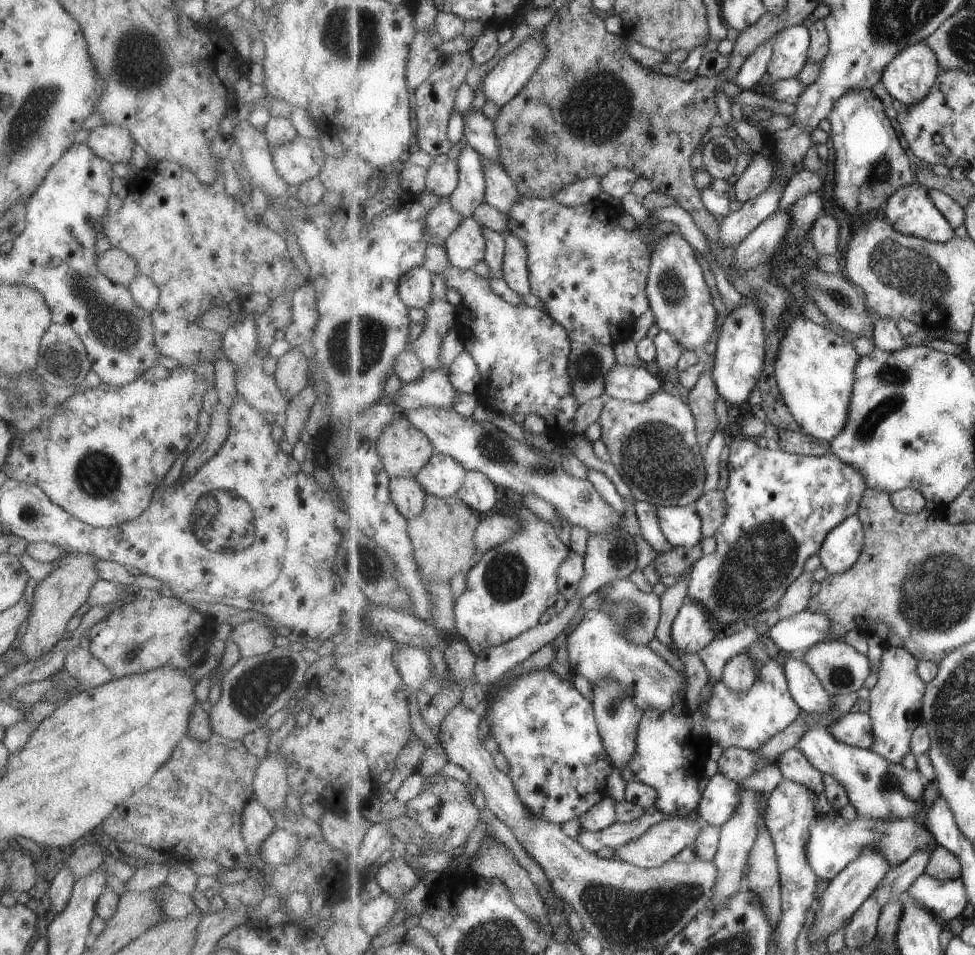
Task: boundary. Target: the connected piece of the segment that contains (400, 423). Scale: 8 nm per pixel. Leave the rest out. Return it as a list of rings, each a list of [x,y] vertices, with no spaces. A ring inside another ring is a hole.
[[[405,416],[385,428],[377,445],[391,478],[416,478],[436,454],[429,436]]]

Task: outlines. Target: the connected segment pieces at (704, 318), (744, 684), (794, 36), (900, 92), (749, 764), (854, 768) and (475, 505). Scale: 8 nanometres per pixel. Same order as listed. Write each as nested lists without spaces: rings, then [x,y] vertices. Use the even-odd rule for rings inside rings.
[[[679,232],[660,236],[651,254],[651,273],[648,279],[650,308],[660,331],[673,334],[685,350],[704,350],[717,330],[717,310],[713,296],[703,276],[703,268],[695,256],[695,249]]]
[[[746,649],[733,656],[725,666],[722,680],[733,692],[749,692],[751,686],[757,682],[757,674],[757,664]]]
[[[807,23],[781,30],[775,37],[773,57],[768,72],[775,80],[796,78],[805,64],[810,62],[809,50],[812,42]]]
[[[921,40],[901,50],[889,62],[882,82],[892,99],[911,106],[927,98],[940,72],[935,50],[926,44],[926,40]]]
[[[729,746],[722,752],[718,761],[719,772],[725,774],[733,782],[743,782],[745,778],[754,776],[756,772],[765,770],[772,762],[765,762],[757,751],[747,750],[742,747]]]
[[[809,724],[797,747],[815,768],[826,776],[835,776],[839,782],[843,782],[843,786],[849,790],[851,805],[856,809],[858,817],[881,821],[915,819],[925,804],[925,786],[930,781],[918,769],[909,771],[902,763],[891,764],[887,758],[882,758],[872,749],[848,746],[834,738],[827,726]]]
[[[480,471],[467,472],[465,483],[457,497],[482,515],[496,511],[495,504],[499,500],[497,485]]]

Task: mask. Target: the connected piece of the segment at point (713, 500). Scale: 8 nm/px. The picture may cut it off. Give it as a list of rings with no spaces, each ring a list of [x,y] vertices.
[[[723,489],[711,490],[694,504],[701,516],[704,537],[715,537],[727,516],[727,502]]]

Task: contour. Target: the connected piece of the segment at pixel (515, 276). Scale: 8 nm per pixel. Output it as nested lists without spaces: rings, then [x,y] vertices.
[[[517,234],[506,237],[506,254],[503,264],[505,281],[520,296],[532,294],[528,256],[527,242],[523,238],[519,238]]]

